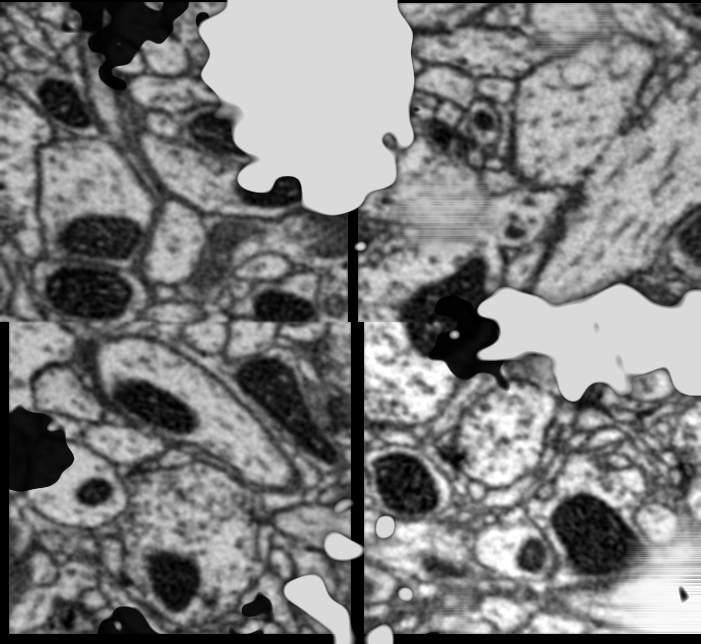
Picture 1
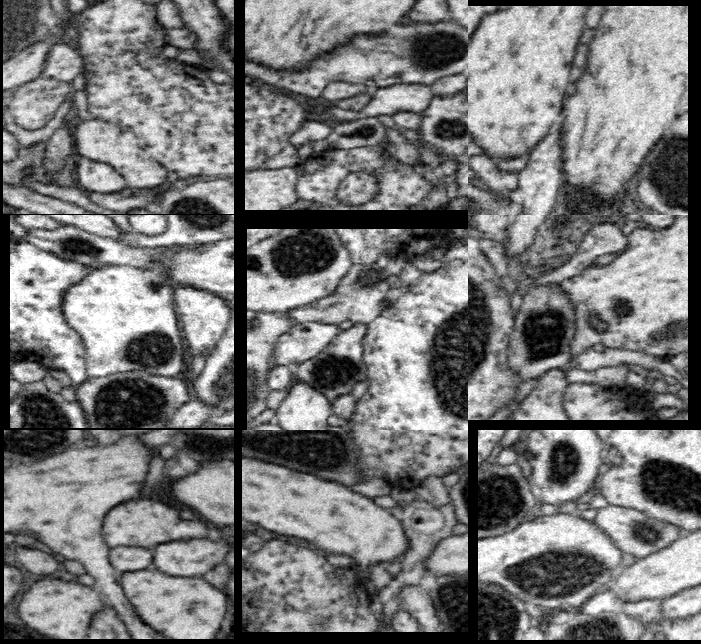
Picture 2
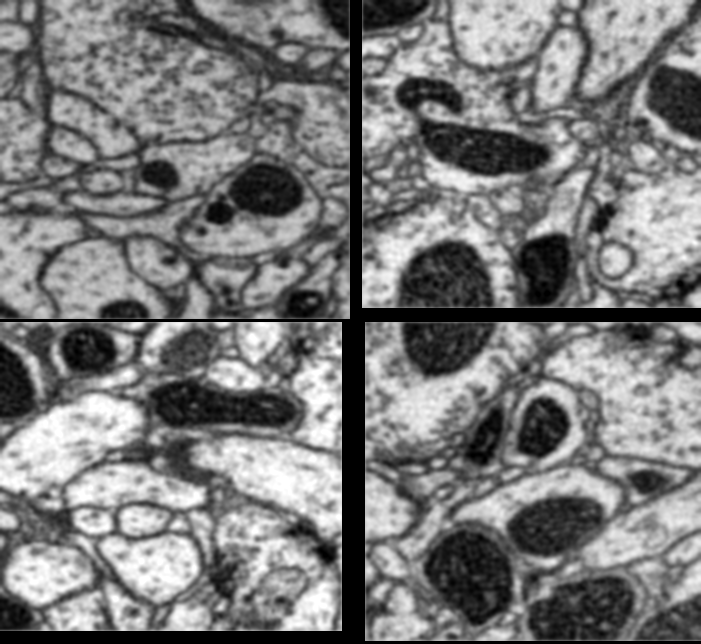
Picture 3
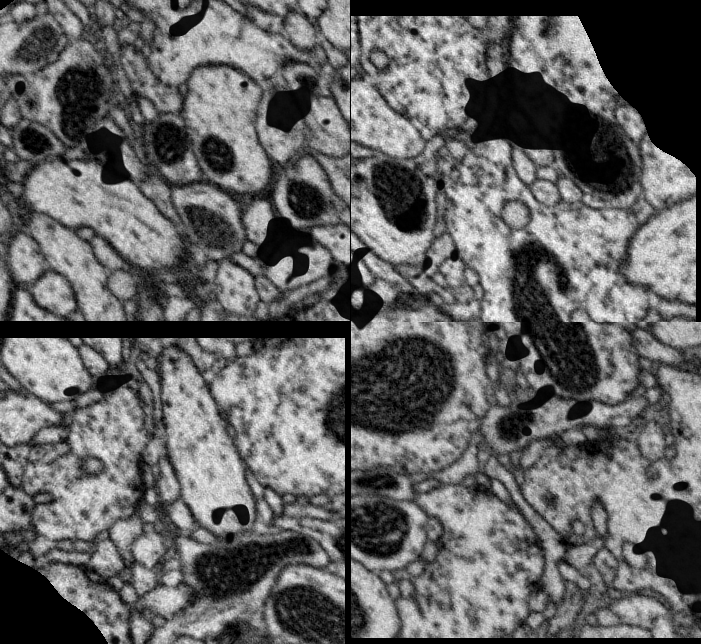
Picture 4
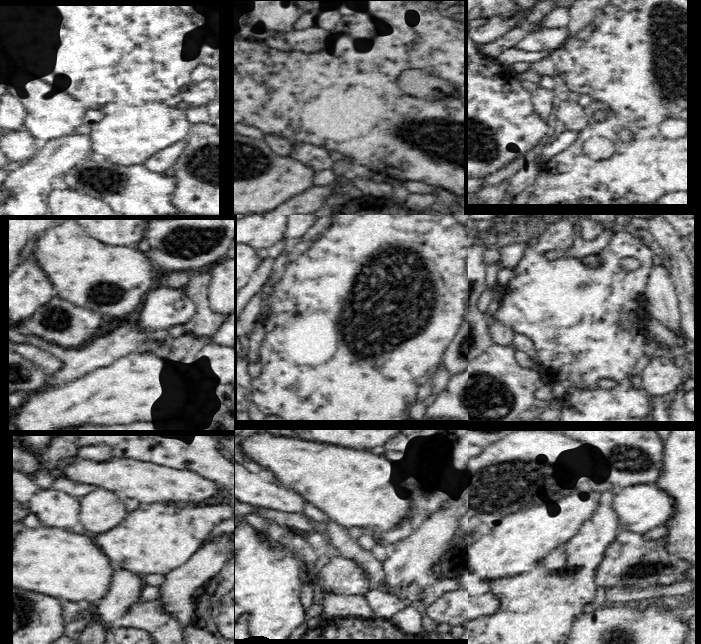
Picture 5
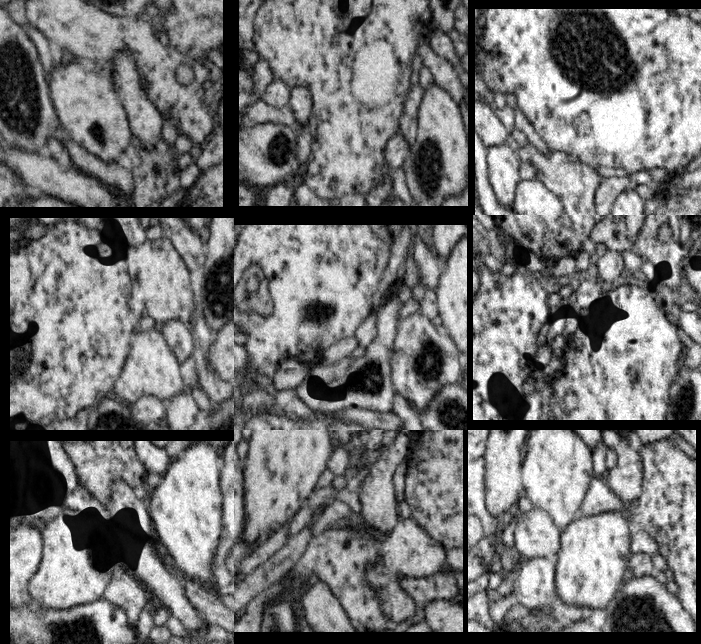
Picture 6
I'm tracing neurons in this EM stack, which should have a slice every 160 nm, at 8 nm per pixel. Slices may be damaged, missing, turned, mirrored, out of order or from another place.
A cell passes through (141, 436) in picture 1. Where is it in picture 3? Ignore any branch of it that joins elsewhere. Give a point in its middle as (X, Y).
(135, 521)

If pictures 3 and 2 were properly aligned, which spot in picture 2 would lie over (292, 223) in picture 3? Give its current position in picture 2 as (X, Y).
(336, 279)

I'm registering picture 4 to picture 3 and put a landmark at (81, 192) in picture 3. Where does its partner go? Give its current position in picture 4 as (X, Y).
(281, 32)

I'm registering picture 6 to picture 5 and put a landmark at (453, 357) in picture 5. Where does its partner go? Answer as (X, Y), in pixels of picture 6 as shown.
(387, 415)

